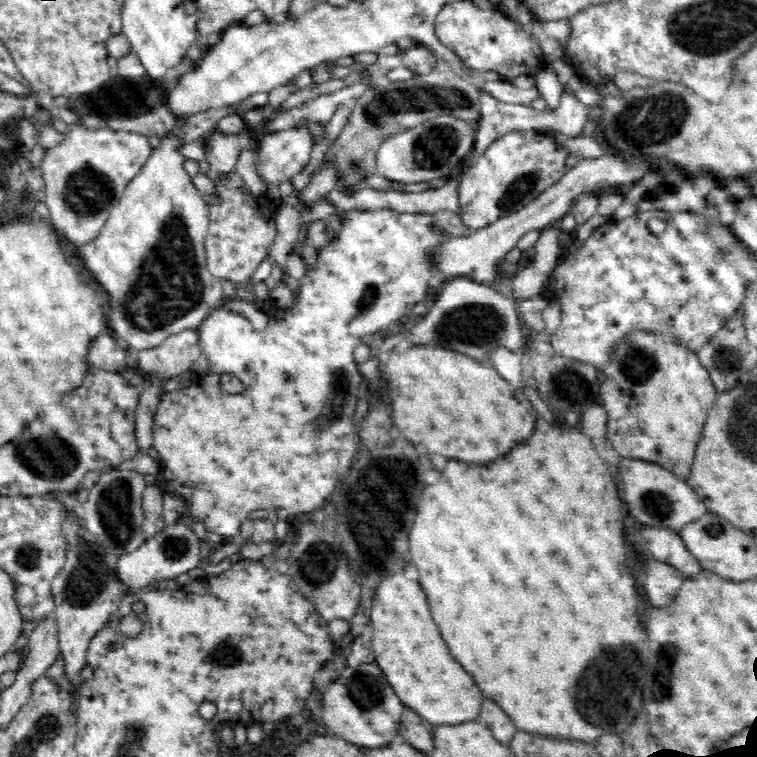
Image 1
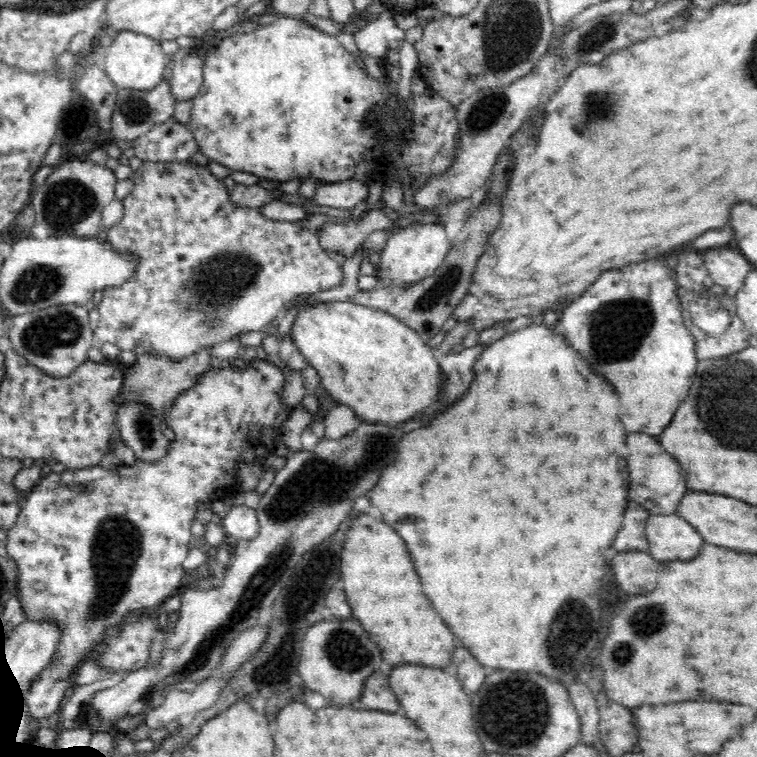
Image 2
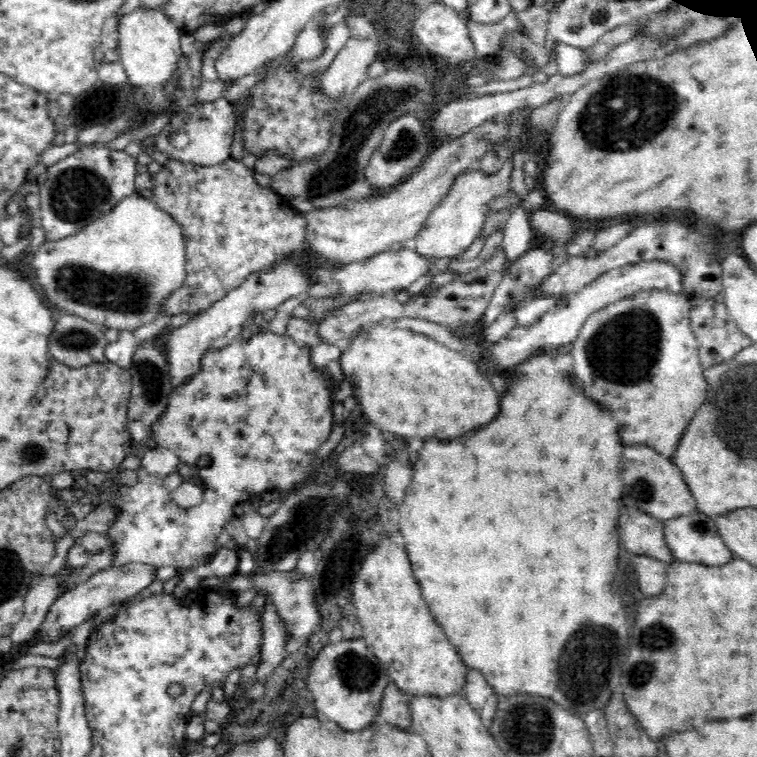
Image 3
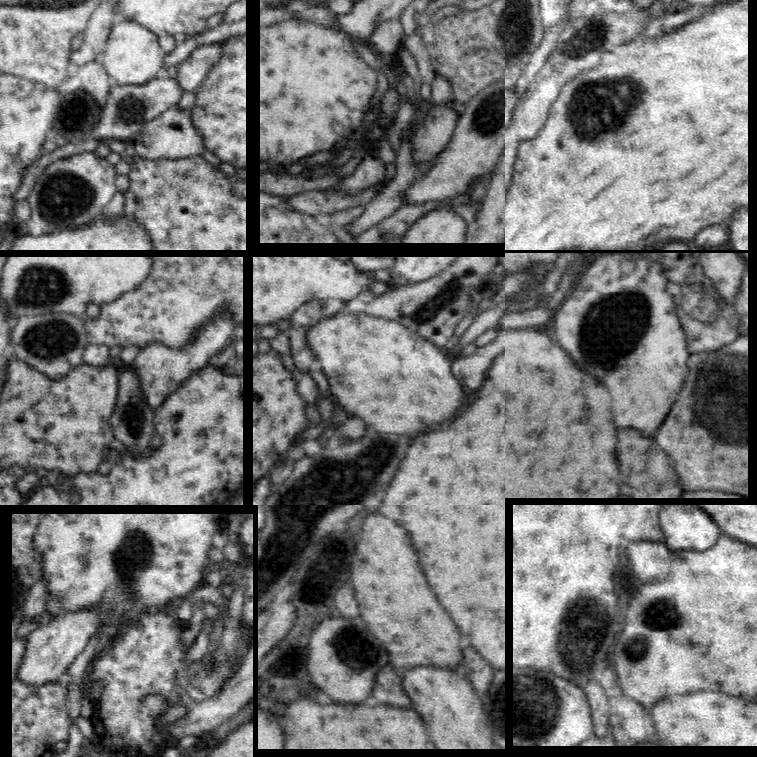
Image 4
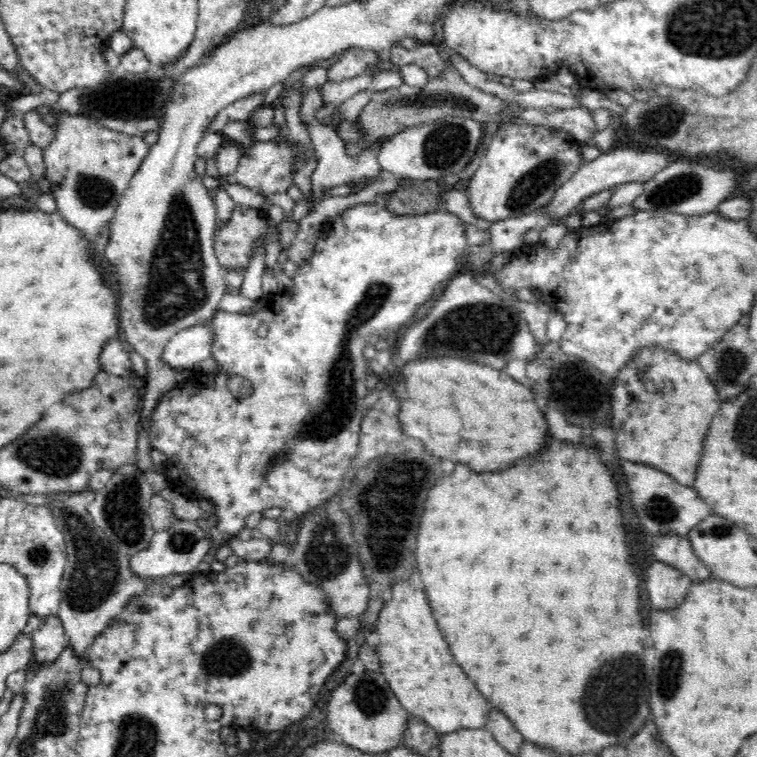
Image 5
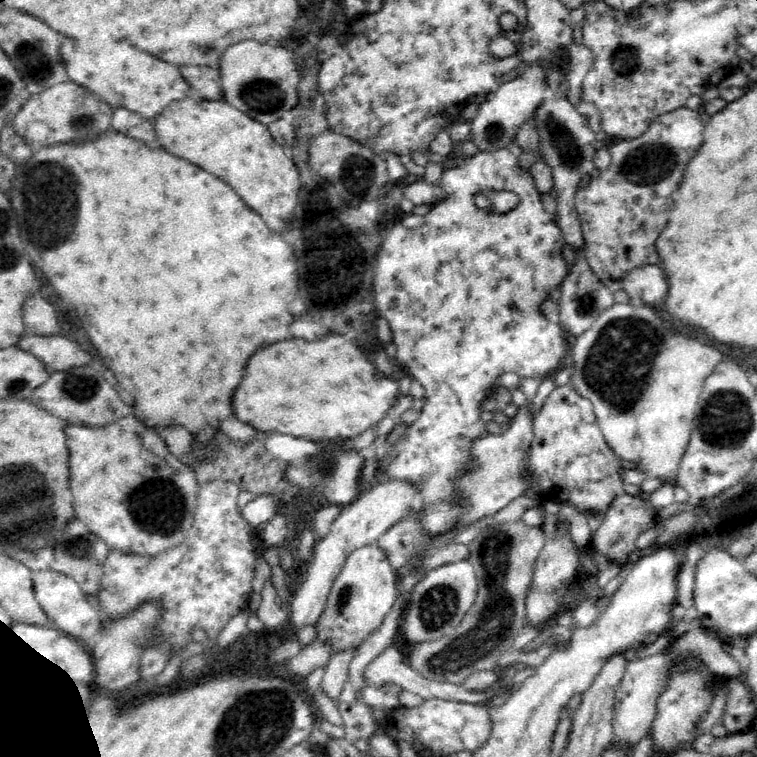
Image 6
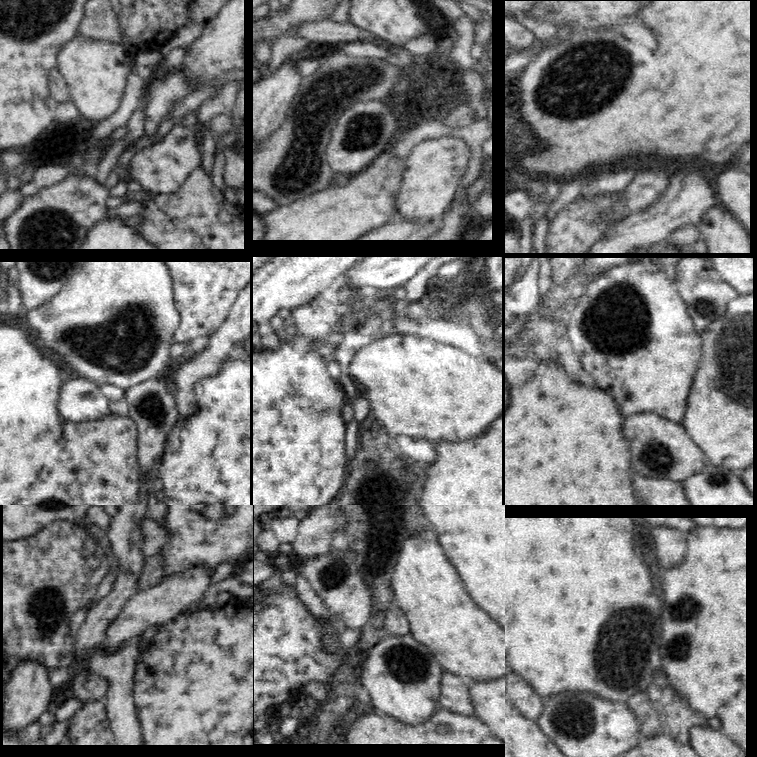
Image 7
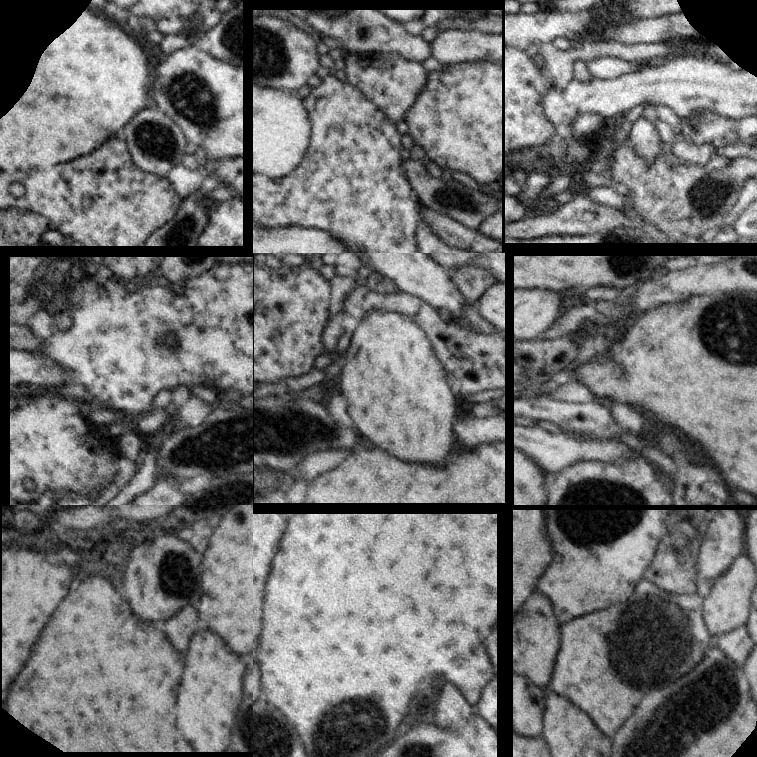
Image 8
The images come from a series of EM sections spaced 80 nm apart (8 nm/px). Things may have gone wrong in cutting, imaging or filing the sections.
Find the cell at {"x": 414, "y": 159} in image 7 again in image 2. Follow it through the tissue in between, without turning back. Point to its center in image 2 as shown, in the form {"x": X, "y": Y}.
{"x": 414, "y": 254}

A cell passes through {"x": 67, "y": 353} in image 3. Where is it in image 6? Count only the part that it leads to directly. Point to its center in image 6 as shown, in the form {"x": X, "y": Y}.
{"x": 647, "y": 283}

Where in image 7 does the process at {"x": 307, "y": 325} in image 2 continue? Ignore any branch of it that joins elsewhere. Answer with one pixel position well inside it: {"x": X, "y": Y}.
{"x": 417, "y": 388}

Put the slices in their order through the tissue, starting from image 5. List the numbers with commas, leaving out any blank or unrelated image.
5, 1, 6, 7, 3, 8, 4, 2

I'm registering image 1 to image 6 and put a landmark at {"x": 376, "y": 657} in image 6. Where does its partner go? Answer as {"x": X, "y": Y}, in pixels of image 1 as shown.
{"x": 501, "y": 128}

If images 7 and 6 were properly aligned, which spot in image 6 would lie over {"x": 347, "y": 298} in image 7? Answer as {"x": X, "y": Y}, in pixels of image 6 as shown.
{"x": 430, "y": 452}

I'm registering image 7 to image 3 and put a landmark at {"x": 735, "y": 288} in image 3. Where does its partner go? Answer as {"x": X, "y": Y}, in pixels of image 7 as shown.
{"x": 710, "y": 235}

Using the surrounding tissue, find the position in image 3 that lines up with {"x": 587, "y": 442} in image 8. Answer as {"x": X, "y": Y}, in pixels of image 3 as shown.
{"x": 570, "y": 296}

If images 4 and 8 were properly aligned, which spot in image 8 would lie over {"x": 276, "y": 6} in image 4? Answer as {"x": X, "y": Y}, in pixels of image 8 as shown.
{"x": 526, "y": 21}

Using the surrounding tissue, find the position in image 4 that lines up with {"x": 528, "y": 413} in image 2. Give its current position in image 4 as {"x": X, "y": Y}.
{"x": 519, "y": 406}

